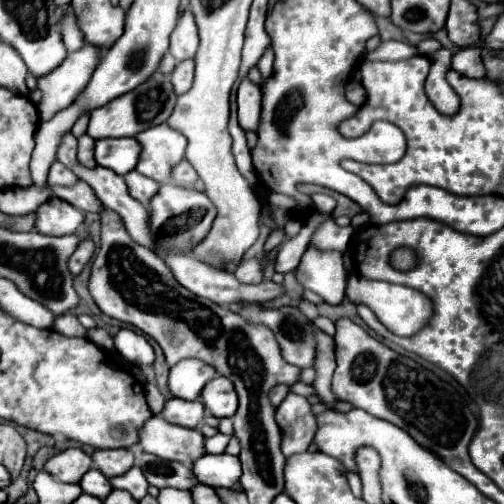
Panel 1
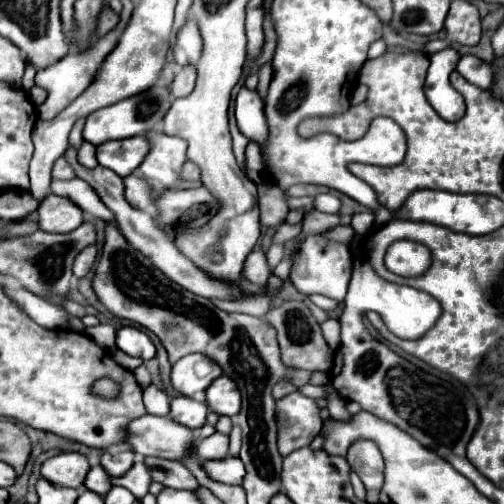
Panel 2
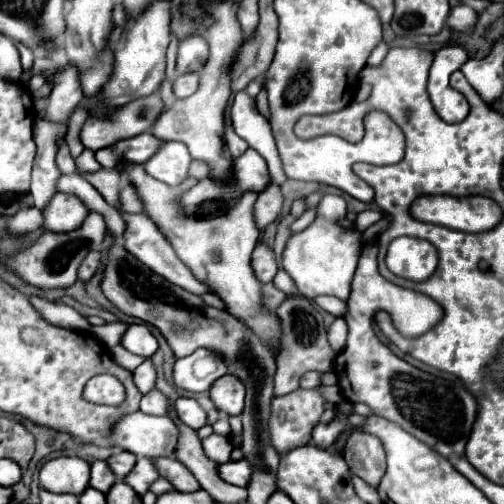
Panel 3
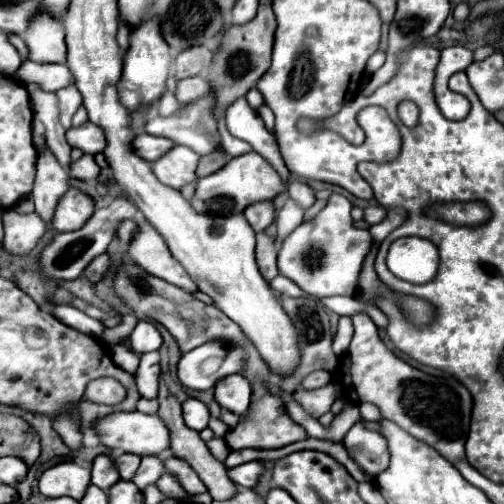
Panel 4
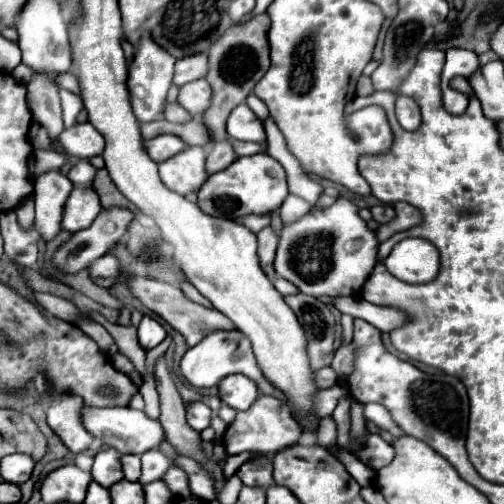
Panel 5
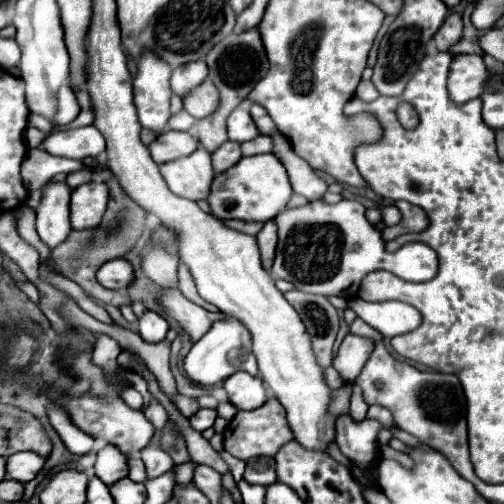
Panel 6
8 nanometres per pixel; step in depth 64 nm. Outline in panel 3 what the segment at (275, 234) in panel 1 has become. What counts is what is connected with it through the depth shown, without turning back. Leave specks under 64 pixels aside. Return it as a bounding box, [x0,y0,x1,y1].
[292,206,316,232]

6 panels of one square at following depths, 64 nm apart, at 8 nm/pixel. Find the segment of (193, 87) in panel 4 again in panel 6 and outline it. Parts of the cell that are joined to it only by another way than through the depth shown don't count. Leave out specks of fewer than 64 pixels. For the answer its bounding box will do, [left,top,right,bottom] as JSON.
[184,80,220,120]

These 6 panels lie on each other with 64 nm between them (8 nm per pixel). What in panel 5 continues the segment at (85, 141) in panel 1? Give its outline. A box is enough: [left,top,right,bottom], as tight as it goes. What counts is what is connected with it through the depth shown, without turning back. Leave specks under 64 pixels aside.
[68,160,96,186]

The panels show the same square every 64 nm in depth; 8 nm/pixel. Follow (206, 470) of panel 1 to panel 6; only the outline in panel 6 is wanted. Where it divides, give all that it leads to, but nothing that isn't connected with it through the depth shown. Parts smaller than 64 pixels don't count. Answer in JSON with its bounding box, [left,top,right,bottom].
[244,456,276,486]

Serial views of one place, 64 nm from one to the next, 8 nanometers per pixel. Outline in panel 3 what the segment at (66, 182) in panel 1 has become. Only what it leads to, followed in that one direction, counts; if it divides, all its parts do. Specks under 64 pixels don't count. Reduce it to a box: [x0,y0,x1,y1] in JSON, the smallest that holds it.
[56,140,76,174]

